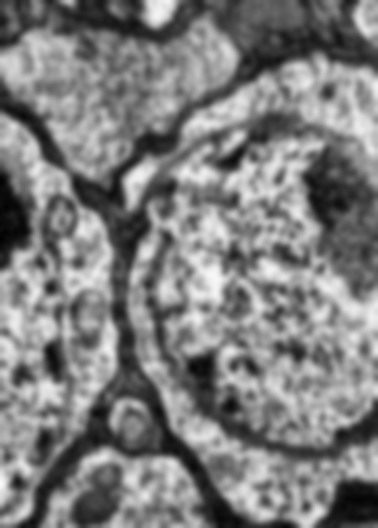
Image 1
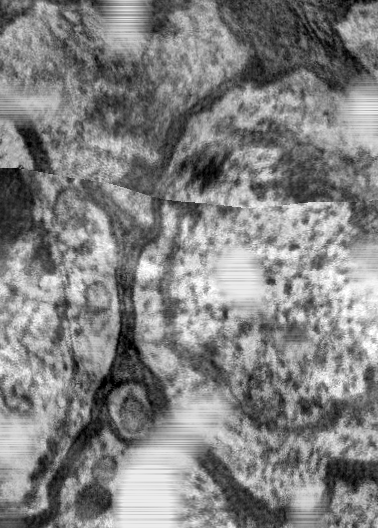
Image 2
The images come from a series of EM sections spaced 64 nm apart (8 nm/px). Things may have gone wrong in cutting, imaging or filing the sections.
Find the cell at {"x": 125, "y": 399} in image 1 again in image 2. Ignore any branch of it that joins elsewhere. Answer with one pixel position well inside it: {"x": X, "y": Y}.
{"x": 128, "y": 396}

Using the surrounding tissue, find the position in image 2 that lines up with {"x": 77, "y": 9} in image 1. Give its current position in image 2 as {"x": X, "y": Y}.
{"x": 66, "y": 4}

